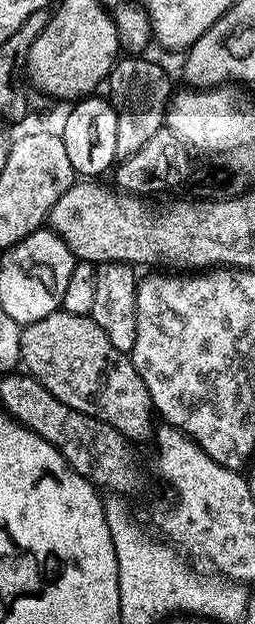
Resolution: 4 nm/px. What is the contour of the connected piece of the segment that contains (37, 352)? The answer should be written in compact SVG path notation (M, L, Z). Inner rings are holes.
M58 311L24 326L21 331L21 365L67 407L106 421L127 439L141 441L155 429L153 400L135 371L130 354L119 351L92 316Z

